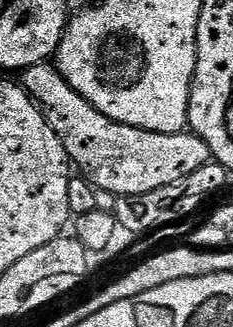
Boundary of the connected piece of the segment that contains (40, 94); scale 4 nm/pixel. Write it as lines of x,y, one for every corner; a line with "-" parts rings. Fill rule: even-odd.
52,62
36,63
25,68
19,75
20,86
28,91
34,103
41,108
46,121
51,129
59,137
63,149
69,154
70,160
82,167
84,174
88,176
98,192
105,191
110,197
118,195
134,195
135,193
151,193
151,189
163,189
163,185
171,185
191,173
195,169
203,169
203,165
211,162
207,141
192,131
186,129
179,133
155,133
147,129
139,129
131,125
123,125
95,109
91,101
85,98
73,88
61,76
61,70

